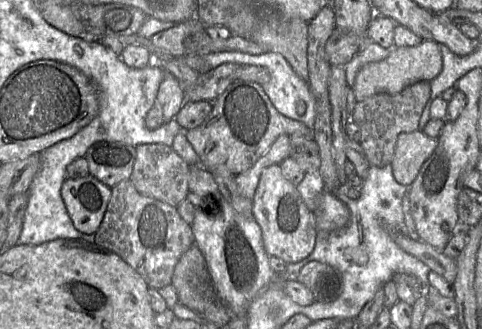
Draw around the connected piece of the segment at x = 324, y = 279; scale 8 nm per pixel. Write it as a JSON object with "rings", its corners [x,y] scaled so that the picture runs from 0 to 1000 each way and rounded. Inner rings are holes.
{"rings":[[[662,793],[633,802],[614,854],[647,888],[651,921],[687,921],[710,888],[705,830],[685,805]]]}

